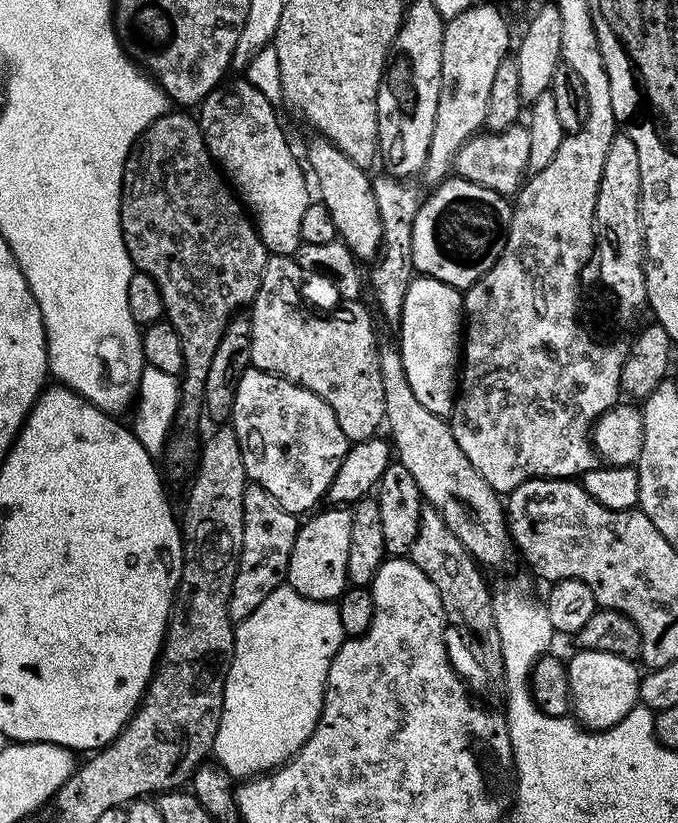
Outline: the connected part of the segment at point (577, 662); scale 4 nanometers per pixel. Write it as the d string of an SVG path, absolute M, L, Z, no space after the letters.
M583 650L577 651L575 653L577 656L573 658L572 661L567 661L567 671L568 671L568 682L569 682L569 690L571 692L570 695L570 708L574 713L575 719L579 721L581 725L585 729L588 730L603 730L605 728L612 728L620 719L623 718L625 714L629 712L634 707L637 707L638 701L640 699L640 682L642 679L641 669L636 669L637 666L633 661L627 660L626 658L622 658L618 654L606 654L605 652L586 652Z

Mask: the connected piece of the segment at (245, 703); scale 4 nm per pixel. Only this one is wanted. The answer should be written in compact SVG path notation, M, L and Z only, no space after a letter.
M281 586L273 592L269 591L261 604L253 612L243 617L244 624L235 625L236 641L234 642L234 654L226 674L226 686L224 687L224 705L222 706L222 718L218 722L218 734L214 738L212 756L215 763L225 768L229 776L233 778L255 778L261 774L267 774L280 767L281 764L292 759L299 752L300 747L310 738L320 720L320 711L324 709L324 686L328 683L328 671L334 654L343 646L346 639L342 626L342 618L339 617L340 608L335 603L326 600L311 600L302 594L298 594L292 588Z

